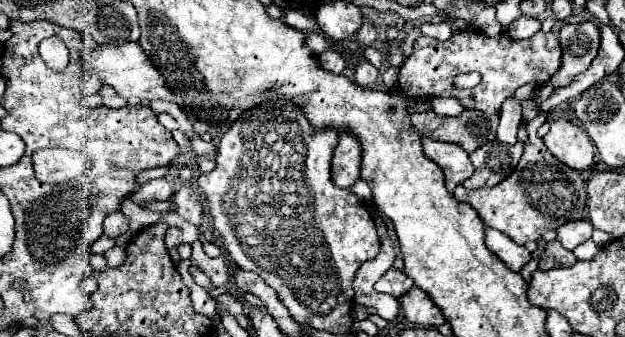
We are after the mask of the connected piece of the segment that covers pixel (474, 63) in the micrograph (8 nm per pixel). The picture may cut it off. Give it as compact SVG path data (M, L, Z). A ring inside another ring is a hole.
M474 29L454 31L448 41L440 43L430 37L420 37L414 43L414 53L402 63L398 73L398 89L412 99L452 97L458 99L464 109L478 109L484 113L500 113L500 105L506 97L512 97L520 85L544 85L560 69L562 49L554 33L538 31L530 39L513 40L501 33L498 37L486 37ZM480 71L482 81L474 89L454 89L452 79L460 73Z

